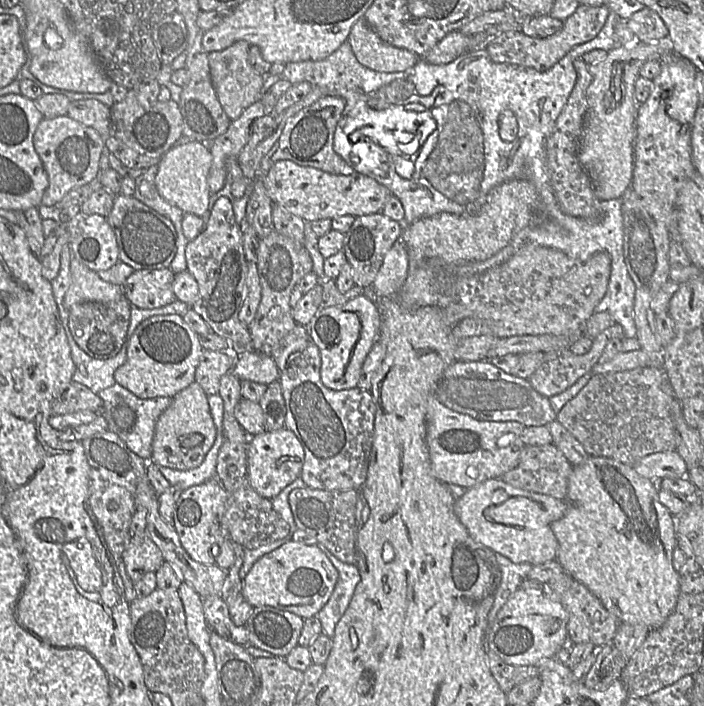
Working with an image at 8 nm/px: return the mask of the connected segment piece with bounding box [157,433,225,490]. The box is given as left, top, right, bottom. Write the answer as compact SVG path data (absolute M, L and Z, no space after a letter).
M219 433L213 447L207 453L205 460L197 468L177 470L166 466L157 466L157 469L171 485L175 485L181 490L215 479L217 456L224 441L225 438Z

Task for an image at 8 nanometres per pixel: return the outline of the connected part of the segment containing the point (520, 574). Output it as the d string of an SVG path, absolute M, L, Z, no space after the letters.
M496 554L496 560L500 569L501 579L495 593L493 605L488 614L488 625L490 626L499 610L508 601L510 596L520 589L521 583L528 577L533 568L530 563L514 563L507 557Z

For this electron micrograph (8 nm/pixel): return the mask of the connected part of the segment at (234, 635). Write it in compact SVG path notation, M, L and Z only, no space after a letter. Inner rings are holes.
M221 595L204 597L203 610L207 623L221 637L243 646L249 644L246 626L238 626L233 622L229 608Z

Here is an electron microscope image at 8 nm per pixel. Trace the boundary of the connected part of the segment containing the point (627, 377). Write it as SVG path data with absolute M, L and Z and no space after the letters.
M646 366L594 374L579 393L557 413L558 420L590 456L634 465L643 457L677 447L673 389L664 370Z

